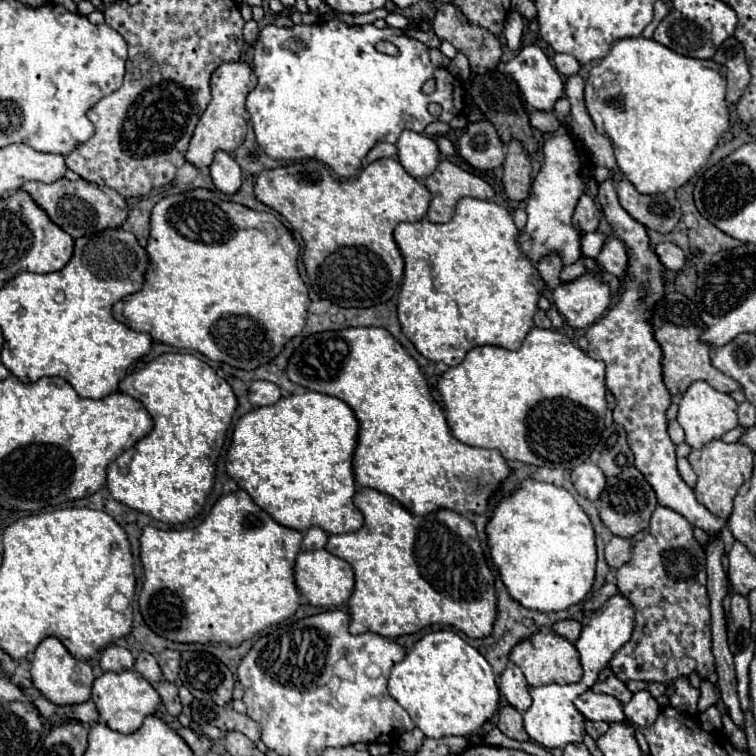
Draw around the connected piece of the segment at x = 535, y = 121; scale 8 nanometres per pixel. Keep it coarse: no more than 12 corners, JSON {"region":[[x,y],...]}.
{"region":[[534,111],[530,123],[540,133],[554,133],[560,121],[552,113]]}

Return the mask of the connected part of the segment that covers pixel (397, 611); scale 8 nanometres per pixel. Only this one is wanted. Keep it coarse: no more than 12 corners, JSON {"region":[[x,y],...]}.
{"region":[[358,489],[352,635],[436,623],[492,633],[494,577],[472,521]]}

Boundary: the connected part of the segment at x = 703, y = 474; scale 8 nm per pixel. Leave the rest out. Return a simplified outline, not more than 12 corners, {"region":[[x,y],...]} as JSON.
{"region":[[710,441],[688,455],[694,493],[728,519],[752,477],[754,453],[742,443]]}

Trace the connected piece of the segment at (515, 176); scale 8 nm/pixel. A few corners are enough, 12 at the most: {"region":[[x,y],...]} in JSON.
{"region":[[518,141],[504,159],[504,191],[526,199],[532,165]]}

